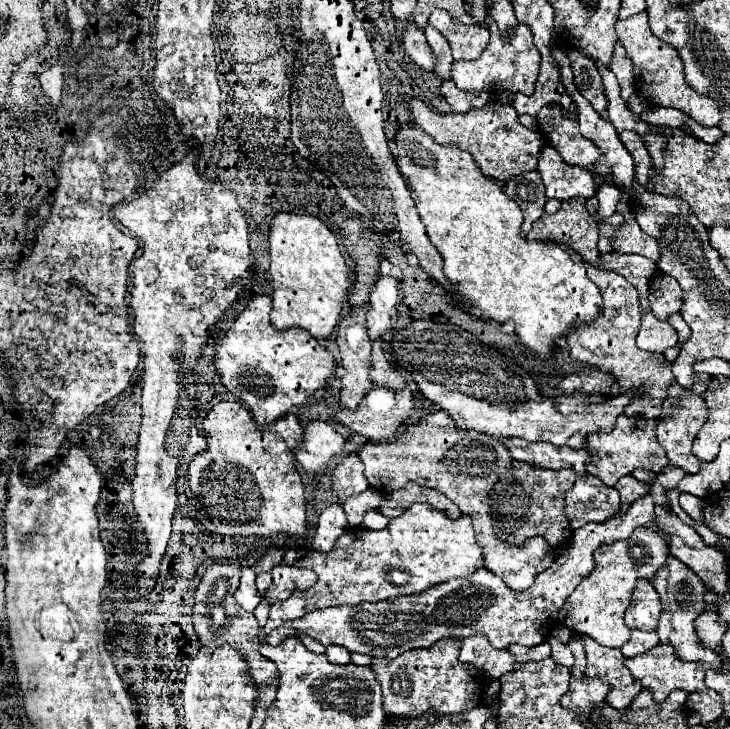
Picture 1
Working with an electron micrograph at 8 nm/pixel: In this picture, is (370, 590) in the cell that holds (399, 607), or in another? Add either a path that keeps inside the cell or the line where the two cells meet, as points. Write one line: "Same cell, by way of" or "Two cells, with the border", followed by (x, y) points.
Two cells, with the border (320, 610), (346, 604), (378, 603), (387, 601), (387, 599), (394, 599), (395, 597), (411, 596), (423, 593), (423, 591), (447, 581)

